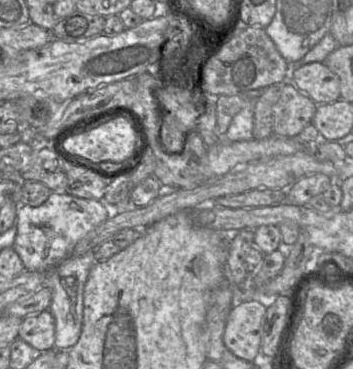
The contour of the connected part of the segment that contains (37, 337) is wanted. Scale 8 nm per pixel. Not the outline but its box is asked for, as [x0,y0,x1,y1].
[18,310,55,351]

